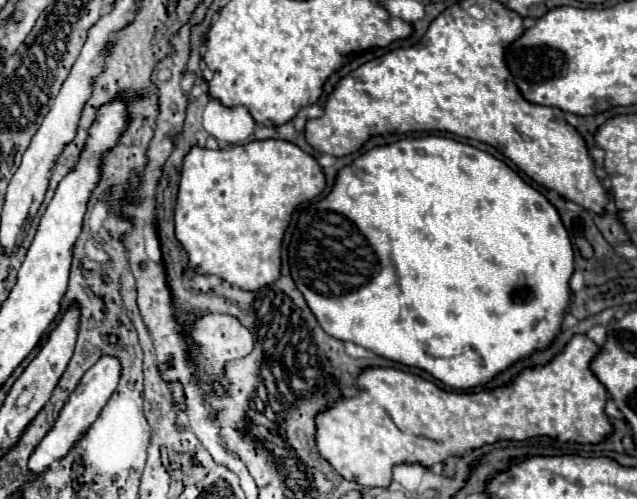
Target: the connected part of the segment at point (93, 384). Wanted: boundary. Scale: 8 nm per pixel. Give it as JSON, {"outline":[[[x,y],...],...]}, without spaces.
{"outline":[[[102,357],[96,365],[92,365],[84,377],[80,379],[78,387],[74,389],[74,393],[68,397],[66,405],[62,407],[60,415],[56,417],[56,423],[52,425],[52,429],[42,437],[42,441],[36,445],[34,453],[28,459],[28,471],[32,475],[42,475],[54,461],[60,461],[62,457],[68,455],[68,451],[84,437],[84,433],[90,429],[90,425],[96,421],[96,417],[100,415],[100,411],[104,409],[104,405],[108,403],[110,395],[114,393],[116,385],[120,381],[120,363],[114,357]]]}

